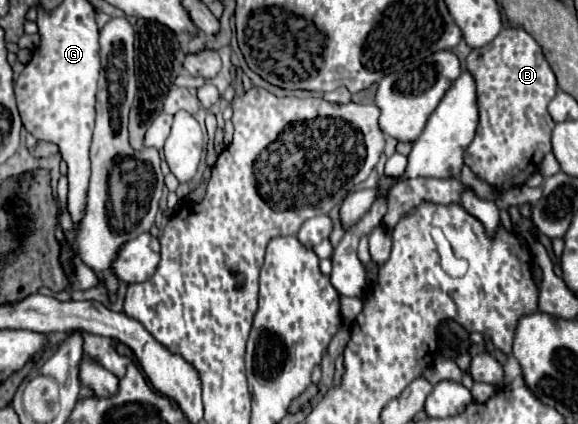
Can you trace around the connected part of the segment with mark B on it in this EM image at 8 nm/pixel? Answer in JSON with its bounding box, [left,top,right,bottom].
[465,27,557,191]

